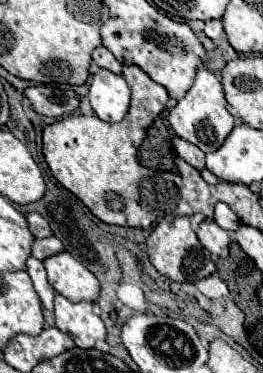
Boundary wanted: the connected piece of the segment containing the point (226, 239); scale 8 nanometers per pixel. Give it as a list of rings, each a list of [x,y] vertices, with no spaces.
[[[202,221],[198,227],[198,239],[200,243],[214,255],[214,257],[228,257],[228,245],[232,243],[230,233],[222,229],[216,221]]]

